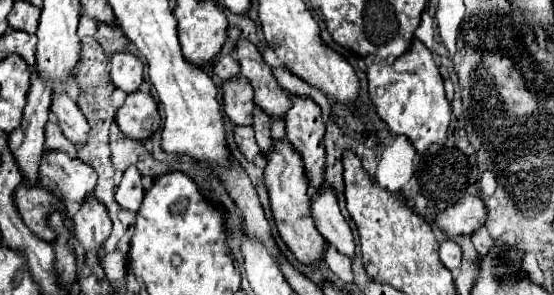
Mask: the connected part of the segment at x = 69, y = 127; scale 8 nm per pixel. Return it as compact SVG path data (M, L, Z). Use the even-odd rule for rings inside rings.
M54 93L52 95L52 111L62 127L62 133L74 145L82 145L88 139L90 125L78 105L72 101L68 93Z

